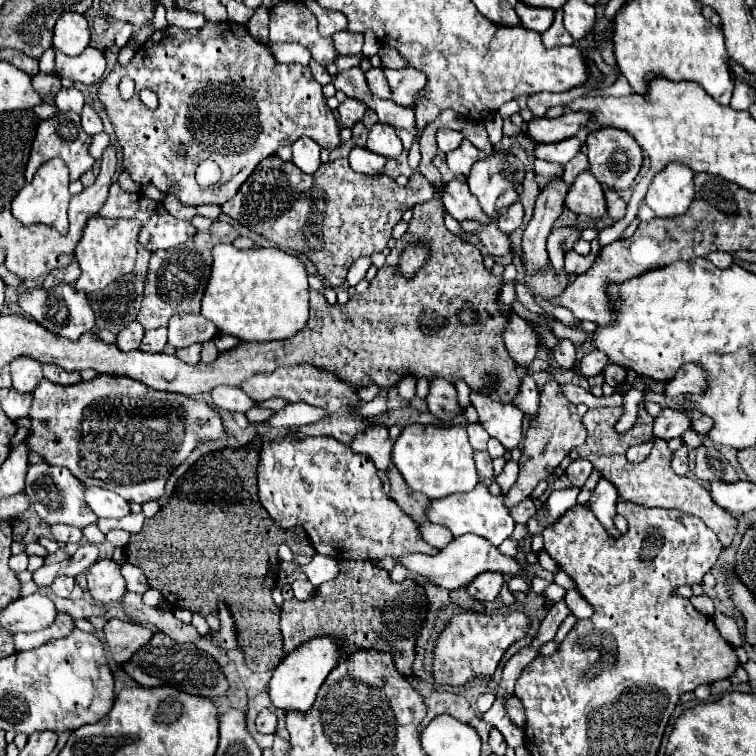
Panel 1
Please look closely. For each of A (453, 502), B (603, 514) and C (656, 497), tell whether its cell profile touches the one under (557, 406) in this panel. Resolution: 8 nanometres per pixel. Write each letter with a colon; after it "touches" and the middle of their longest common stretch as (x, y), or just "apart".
A: touches (504, 502)
B: apart
C: touches (585, 437)

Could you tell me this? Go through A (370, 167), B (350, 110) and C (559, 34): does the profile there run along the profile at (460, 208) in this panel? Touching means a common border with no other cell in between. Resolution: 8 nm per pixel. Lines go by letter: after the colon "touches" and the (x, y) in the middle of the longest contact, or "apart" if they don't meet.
A: apart
B: apart
C: apart

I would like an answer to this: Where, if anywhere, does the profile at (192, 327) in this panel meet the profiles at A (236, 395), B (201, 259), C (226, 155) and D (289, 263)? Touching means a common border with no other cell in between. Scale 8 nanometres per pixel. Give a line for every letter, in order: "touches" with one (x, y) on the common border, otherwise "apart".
A: apart
B: touches (180, 313)
C: apart
D: touches (209, 320)

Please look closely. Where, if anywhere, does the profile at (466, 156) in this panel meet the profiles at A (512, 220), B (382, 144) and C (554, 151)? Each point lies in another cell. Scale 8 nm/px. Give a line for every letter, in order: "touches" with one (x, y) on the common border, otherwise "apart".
A: apart
B: apart
C: apart

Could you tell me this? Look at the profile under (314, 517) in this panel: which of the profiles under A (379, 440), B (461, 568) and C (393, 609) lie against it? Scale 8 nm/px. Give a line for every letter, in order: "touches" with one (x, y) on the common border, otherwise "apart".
A: touches (364, 454)
B: touches (419, 552)
C: touches (359, 559)

